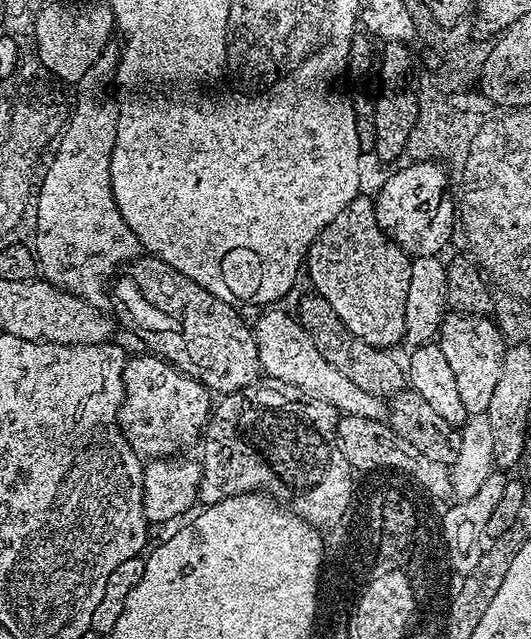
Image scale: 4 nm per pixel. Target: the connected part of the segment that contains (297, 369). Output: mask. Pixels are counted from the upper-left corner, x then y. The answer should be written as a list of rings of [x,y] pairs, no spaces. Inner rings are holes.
[[[276,310],[265,311],[268,313],[254,324],[260,365],[269,377],[281,379],[282,382],[301,388],[306,394],[328,400],[339,411],[360,416],[383,416],[384,401],[381,397],[354,386],[350,378],[346,378],[341,371],[328,362],[320,353],[318,344],[306,338],[304,332],[301,332],[295,315],[287,316],[284,312],[272,311]]]

